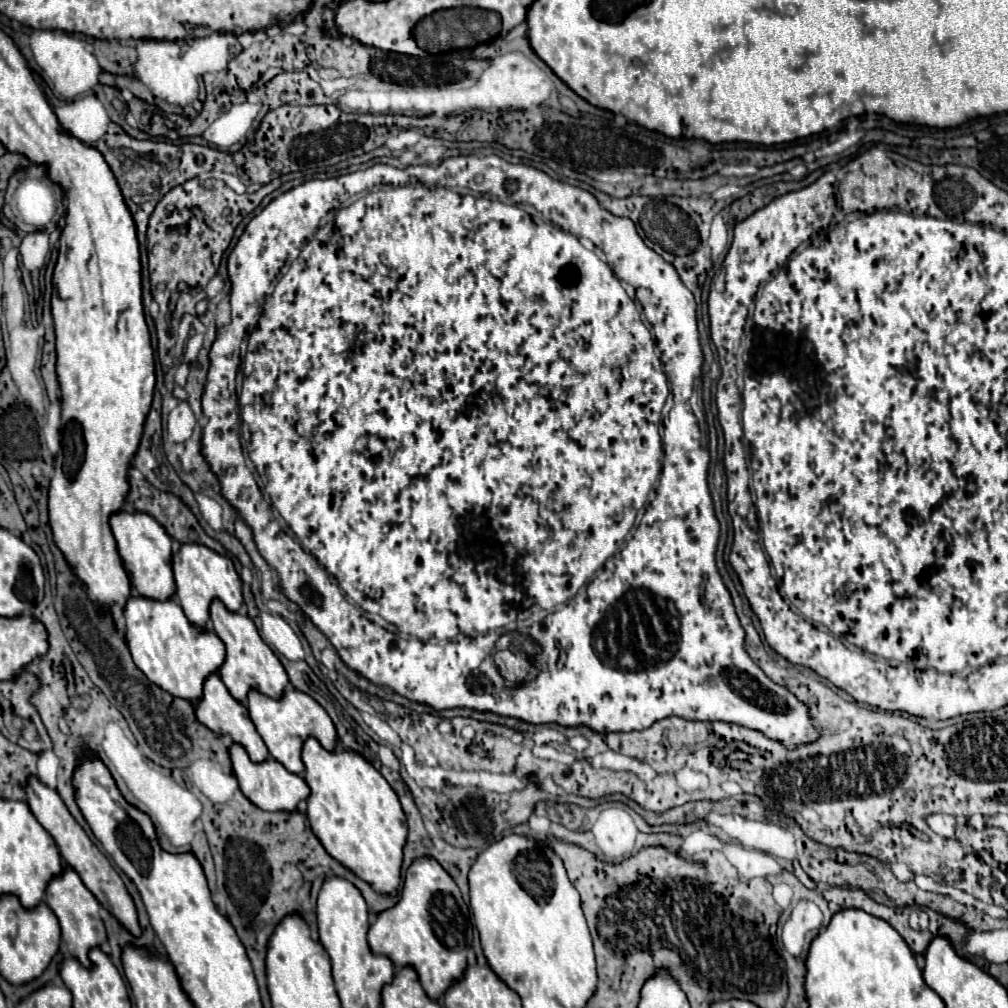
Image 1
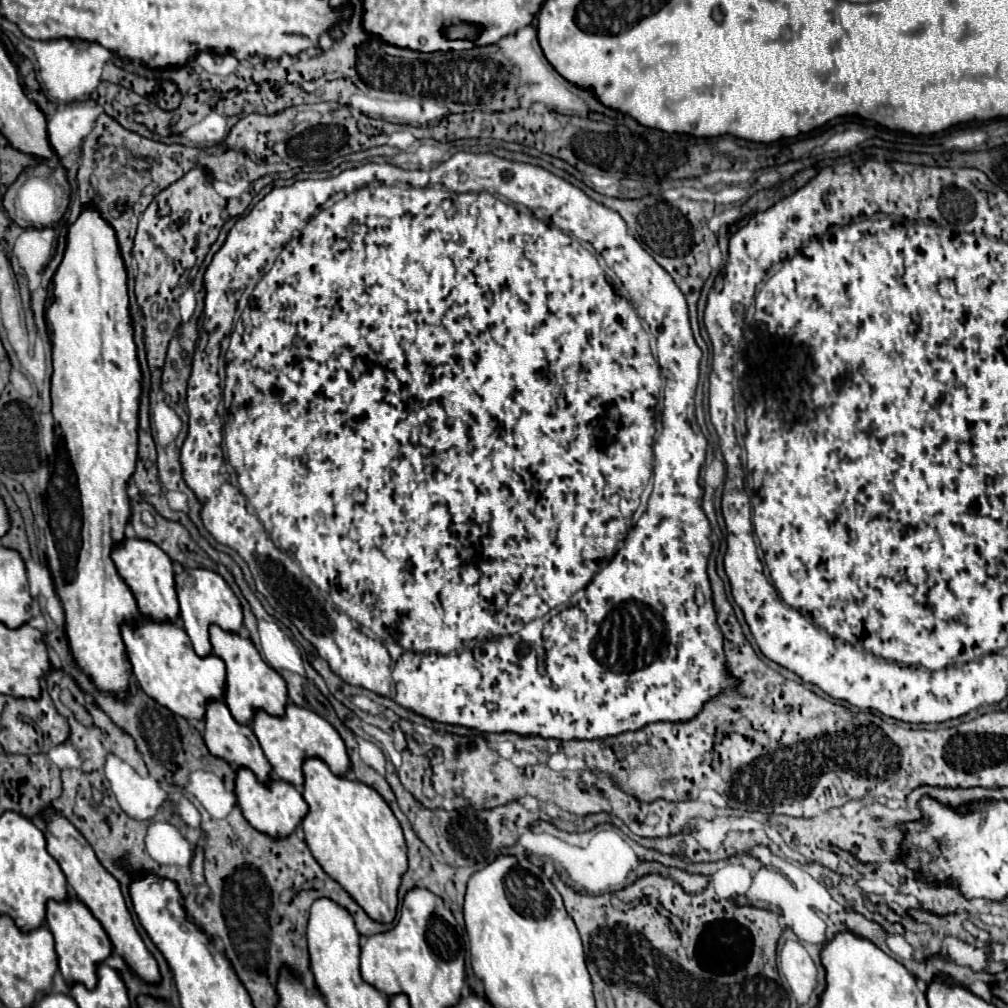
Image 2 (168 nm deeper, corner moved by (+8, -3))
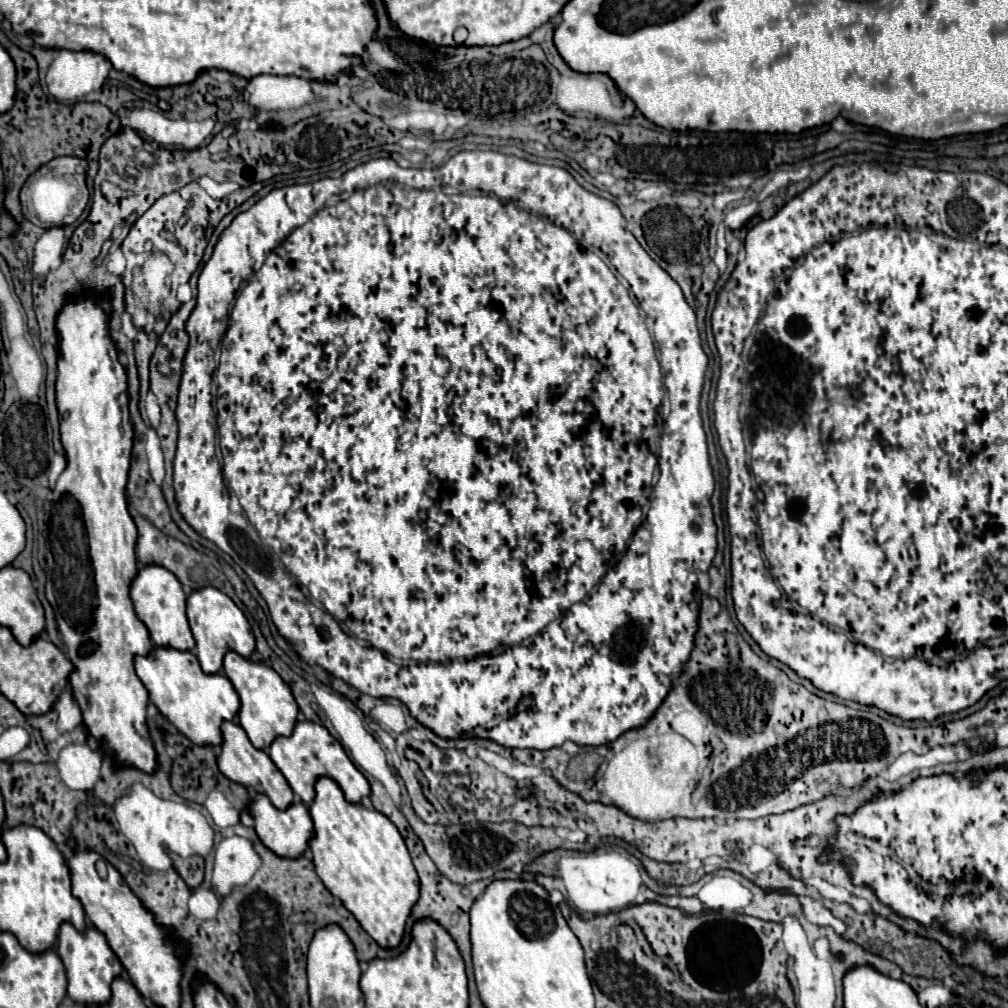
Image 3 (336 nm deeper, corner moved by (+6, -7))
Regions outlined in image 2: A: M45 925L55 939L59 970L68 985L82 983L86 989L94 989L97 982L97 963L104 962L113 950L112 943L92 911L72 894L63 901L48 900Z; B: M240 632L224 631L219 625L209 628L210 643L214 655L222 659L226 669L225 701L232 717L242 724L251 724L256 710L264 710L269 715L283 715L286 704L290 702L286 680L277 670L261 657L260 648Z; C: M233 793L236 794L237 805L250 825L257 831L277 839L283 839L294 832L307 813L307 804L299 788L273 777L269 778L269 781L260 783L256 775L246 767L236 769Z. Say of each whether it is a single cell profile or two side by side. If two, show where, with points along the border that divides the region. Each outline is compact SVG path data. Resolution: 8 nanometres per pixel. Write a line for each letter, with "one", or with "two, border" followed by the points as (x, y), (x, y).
A: one
B: one
C: one

